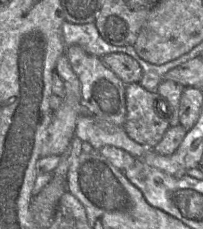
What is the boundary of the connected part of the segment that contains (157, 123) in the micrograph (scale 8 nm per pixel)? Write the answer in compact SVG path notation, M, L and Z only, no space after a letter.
M139 83L125 87L126 120L123 128L135 142L153 149L169 129L168 108L159 102L156 92L150 92Z

